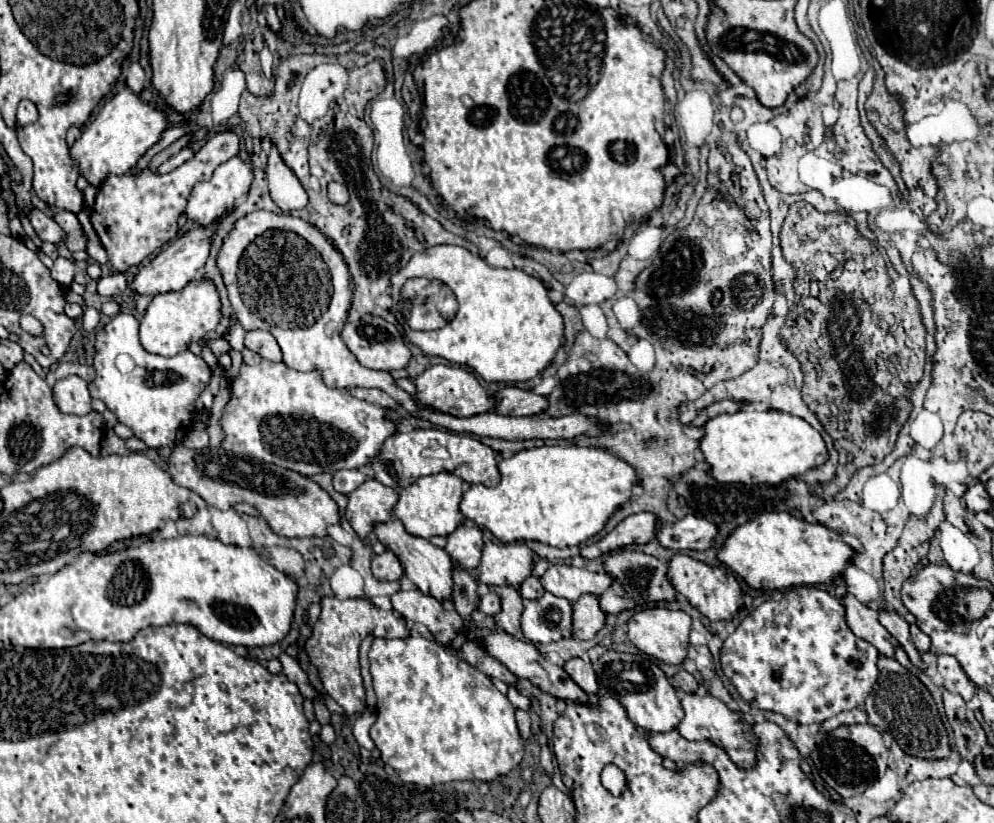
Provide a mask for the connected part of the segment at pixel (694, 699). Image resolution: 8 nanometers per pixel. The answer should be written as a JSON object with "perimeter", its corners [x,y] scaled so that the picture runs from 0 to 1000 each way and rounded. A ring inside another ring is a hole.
{"perimeter":[[[687,842],[685,844],[685,854],[689,861],[689,871],[683,878],[681,888],[693,898],[693,900],[715,900],[717,905],[725,908],[731,913],[731,917],[735,920],[735,925],[743,932],[743,934],[758,934],[762,927],[762,898],[756,891],[756,881],[747,874],[745,864],[737,864],[733,861],[727,852],[719,849],[717,844],[709,842],[709,844],[699,844],[699,842]]]}

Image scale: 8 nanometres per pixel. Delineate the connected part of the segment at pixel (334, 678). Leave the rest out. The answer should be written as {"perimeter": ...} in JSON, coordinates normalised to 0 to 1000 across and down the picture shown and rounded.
{"perimeter":[[[325,725],[321,755],[315,759],[313,774],[307,779],[311,803],[319,810],[325,837],[349,864],[349,869],[363,869],[367,864],[367,835],[361,808],[361,784],[369,774],[409,774],[411,767],[403,750],[391,740],[385,742],[373,728],[339,728]]]}

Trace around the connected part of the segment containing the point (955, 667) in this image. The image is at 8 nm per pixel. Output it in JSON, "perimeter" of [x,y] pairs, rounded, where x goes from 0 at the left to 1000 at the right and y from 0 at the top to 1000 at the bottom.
{"perimeter":[[[945,796],[943,801],[943,815],[949,823],[949,835],[957,842],[965,842],[971,852],[977,852],[981,842],[981,830],[969,818],[965,803],[957,796]]]}

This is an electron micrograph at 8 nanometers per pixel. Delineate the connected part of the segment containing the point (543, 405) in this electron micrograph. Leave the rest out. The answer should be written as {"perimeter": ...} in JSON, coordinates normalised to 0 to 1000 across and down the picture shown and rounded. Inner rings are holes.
{"perimeter":[[[510,468],[506,475],[502,475],[502,492],[500,492],[500,502],[506,504],[516,504],[516,507],[524,507],[524,504],[538,504],[538,502],[546,502],[550,497],[550,482],[548,480],[540,480],[536,475],[530,473],[522,473],[518,468]]]}

